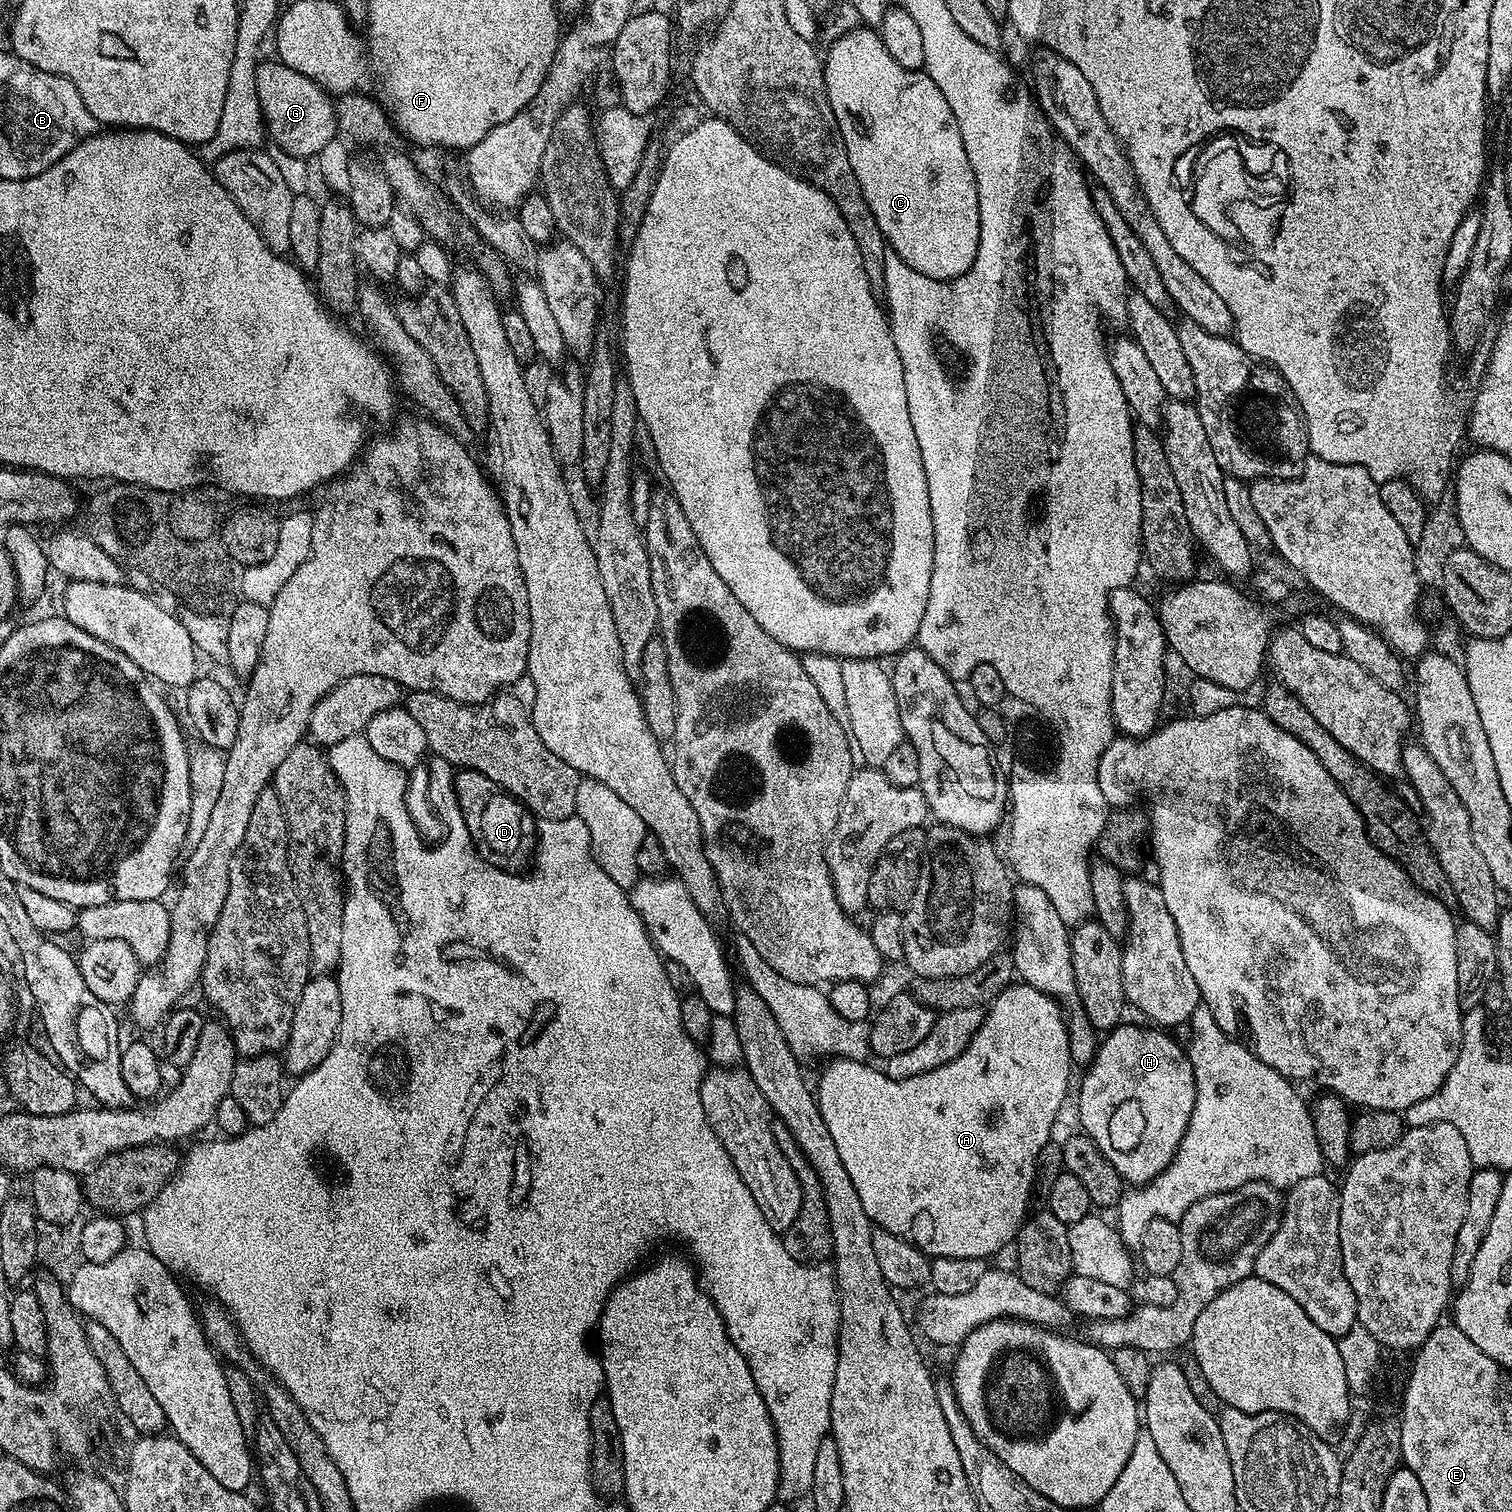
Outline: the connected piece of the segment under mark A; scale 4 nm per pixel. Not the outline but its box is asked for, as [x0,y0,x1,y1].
[814,982,1074,1258]

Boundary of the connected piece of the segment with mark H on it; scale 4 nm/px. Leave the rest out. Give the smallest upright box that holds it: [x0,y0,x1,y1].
[1076,1022,1196,1186]

